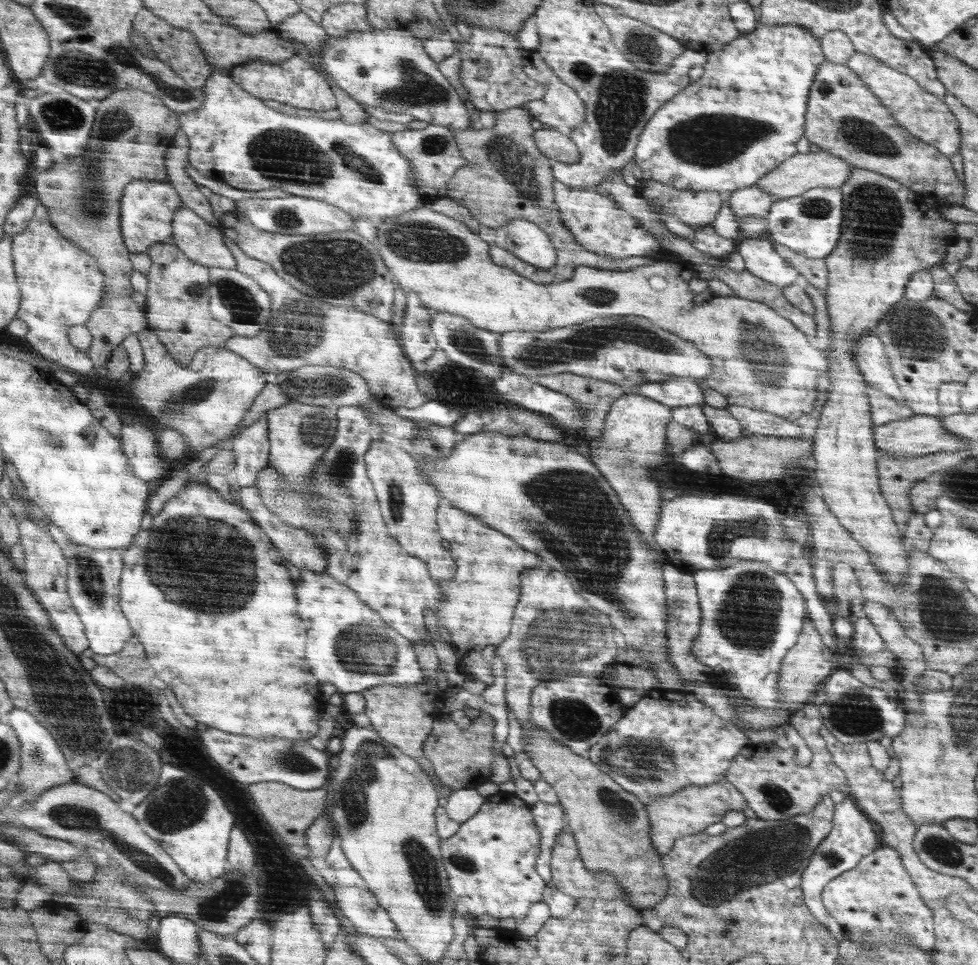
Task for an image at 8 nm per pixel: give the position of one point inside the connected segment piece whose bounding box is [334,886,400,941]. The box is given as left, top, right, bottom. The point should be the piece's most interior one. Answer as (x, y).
(362, 909)

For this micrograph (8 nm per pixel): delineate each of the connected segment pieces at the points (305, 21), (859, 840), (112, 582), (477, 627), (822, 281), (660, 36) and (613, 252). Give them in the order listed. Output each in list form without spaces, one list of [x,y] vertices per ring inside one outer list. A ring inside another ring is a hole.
[[[302,11],[294,13],[272,29],[280,36],[289,36],[292,40],[301,42],[308,49],[311,56],[319,54],[323,50],[325,40],[329,38],[322,25],[308,18],[308,15]]]
[[[849,796],[840,804],[836,804],[833,830],[823,840],[815,854],[811,856],[809,866],[805,868],[804,876],[802,876],[801,888],[804,890],[805,900],[810,900],[807,903],[810,912],[814,912],[814,920],[818,920],[826,928],[830,928],[834,940],[838,942],[843,938],[843,928],[834,920],[833,916],[829,915],[829,911],[821,899],[821,892],[843,872],[856,867],[865,858],[866,854],[874,852],[876,848],[878,848],[878,836],[874,832],[874,824],[866,818],[864,812],[858,810],[853,799]]]
[[[50,524],[50,533],[58,544],[62,545],[66,558],[70,561],[69,590],[73,604],[85,622],[86,636],[90,640],[92,653],[109,655],[120,652],[130,640],[132,626],[128,626],[128,618],[124,618],[124,610],[120,610],[121,575],[124,574],[124,553],[120,549],[96,549],[74,542],[61,526]]]
[[[444,497],[440,500],[436,521],[442,528],[442,536],[450,540],[452,558],[457,565],[453,580],[437,582],[445,597],[439,603],[442,606],[438,608],[438,618],[448,628],[452,647],[458,650],[462,662],[470,650],[482,651],[489,645],[498,646],[509,636],[513,612],[520,602],[520,574],[529,568],[545,566],[545,563],[541,556],[522,548],[513,537],[476,517],[470,518],[468,512],[454,508]]]
[[[775,244],[776,252],[785,258],[790,265],[793,266],[813,287],[816,287],[821,292],[829,286],[829,269],[826,268],[824,259],[812,259],[804,257],[798,252],[794,252],[791,248]]]
[[[595,2],[596,11],[604,19],[606,26],[610,29],[613,37],[613,44],[624,53],[624,55],[638,68],[646,72],[657,72],[664,74],[678,56],[683,54],[686,48],[676,37],[670,36],[670,33],[662,32],[644,21],[636,20],[634,17],[626,16],[623,13],[616,12],[610,5]]]
[[[560,182],[553,184],[553,190],[561,222],[573,233],[577,243],[590,252],[608,259],[628,259],[659,251],[657,238],[638,224],[632,213],[626,212],[618,202],[594,189],[570,187]]]

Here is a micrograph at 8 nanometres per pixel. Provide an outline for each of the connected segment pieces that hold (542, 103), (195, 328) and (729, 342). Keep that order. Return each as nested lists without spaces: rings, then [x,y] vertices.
[[[532,52],[532,56],[524,65],[523,71],[532,80],[545,86],[544,96],[538,100],[527,102],[524,107],[528,109],[531,116],[534,116],[534,119],[542,122],[545,126],[556,128],[571,135],[574,128],[578,128],[578,125],[584,122],[587,114],[587,108],[581,97],[578,96],[578,92],[567,85],[565,81],[562,81],[553,71],[553,68],[546,65],[536,52]]]
[[[154,243],[148,249],[146,255],[150,257],[152,267],[146,274],[147,292],[140,298],[147,328],[158,335],[170,356],[181,365],[192,363],[201,348],[224,346],[234,333],[229,326],[215,320],[208,309],[212,283],[209,268],[190,261],[175,244]]]
[[[425,206],[415,208],[414,210],[405,212],[405,214],[401,214],[400,216],[385,218],[384,220],[380,220],[379,224],[382,224],[382,226],[378,228],[378,234],[374,240],[374,244],[378,249],[378,254],[384,258],[386,268],[389,268],[389,271],[394,273],[394,280],[398,283],[400,288],[403,288],[406,292],[417,292],[421,301],[425,304],[425,307],[434,311],[449,312],[450,314],[464,316],[468,320],[474,322],[474,324],[478,324],[478,328],[483,328],[490,332],[497,333],[510,331],[542,332],[555,328],[572,327],[573,325],[585,323],[597,318],[626,315],[641,316],[653,321],[653,323],[658,325],[660,328],[666,329],[668,332],[673,332],[676,336],[682,337],[682,340],[687,340],[692,344],[696,344],[698,349],[704,352],[706,356],[709,356],[711,360],[713,360],[713,371],[705,378],[705,382],[710,388],[712,388],[712,390],[716,390],[716,392],[720,392],[721,395],[724,395],[729,404],[741,404],[745,407],[752,407],[753,409],[762,410],[764,412],[776,414],[782,418],[789,419],[790,421],[795,421],[797,418],[812,412],[813,407],[815,406],[814,404],[820,403],[822,400],[820,389],[823,382],[821,378],[830,376],[831,359],[826,359],[825,356],[815,347],[813,342],[808,339],[805,333],[797,327],[797,325],[795,325],[792,321],[786,320],[786,317],[783,317],[775,309],[770,308],[767,304],[762,304],[760,301],[748,300],[746,297],[739,297],[736,295],[717,295],[702,305],[695,306],[694,303],[692,303],[695,293],[692,292],[688,286],[688,282],[690,282],[693,278],[696,278],[696,270],[694,270],[692,265],[664,262],[664,260],[658,259],[654,264],[650,264],[650,266],[642,266],[624,272],[582,266],[578,267],[568,280],[554,280],[548,284],[538,284],[536,281],[530,280],[528,277],[523,277],[520,273],[514,272],[510,268],[502,268],[502,266],[494,264],[494,261],[490,260],[489,244],[487,242],[484,242],[481,237],[471,231],[461,221],[455,220],[454,218],[448,217],[444,214],[431,211]]]

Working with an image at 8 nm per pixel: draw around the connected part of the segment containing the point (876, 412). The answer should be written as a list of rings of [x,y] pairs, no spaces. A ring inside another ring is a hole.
[[[869,385],[867,388],[870,400],[870,416],[872,416],[875,426],[893,423],[897,420],[909,419],[913,410],[906,404],[898,404],[878,388]]]

